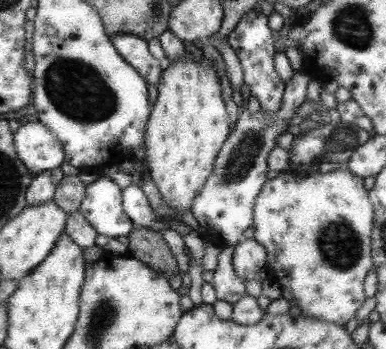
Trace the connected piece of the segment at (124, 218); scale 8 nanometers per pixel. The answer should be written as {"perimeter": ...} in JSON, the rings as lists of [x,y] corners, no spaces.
{"perimeter":[[[99,177],[86,186],[86,195],[78,210],[99,235],[105,235],[108,239],[117,239],[121,236],[129,237],[134,230],[135,222],[124,211],[124,206],[121,206],[121,188],[110,177]]]}

